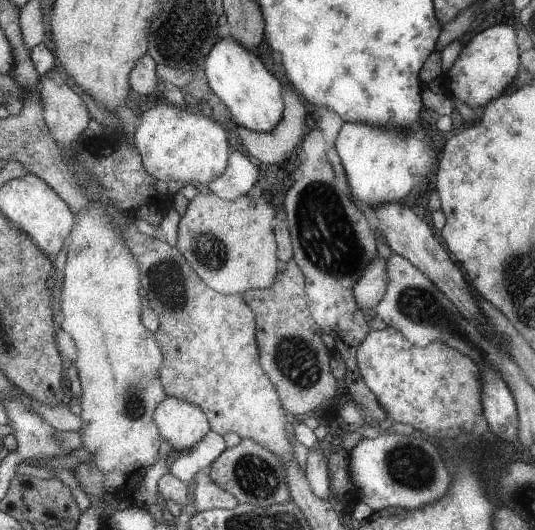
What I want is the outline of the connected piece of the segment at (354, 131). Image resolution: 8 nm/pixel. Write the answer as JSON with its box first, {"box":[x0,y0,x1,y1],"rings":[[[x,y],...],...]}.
{"box":[333,121,445,208],"rings":[[[357,121],[343,122],[334,138],[333,149],[336,150],[340,158],[349,190],[352,190],[353,193],[353,198],[373,208],[375,205],[398,201],[415,184],[423,182],[427,178],[432,179],[445,140],[439,136],[439,133],[435,134],[435,132],[427,131],[426,135],[427,138],[423,140],[417,138],[411,129],[386,129],[385,127],[368,125],[367,123]]]}

